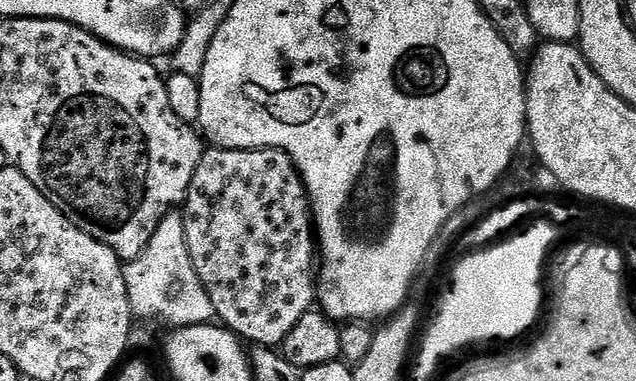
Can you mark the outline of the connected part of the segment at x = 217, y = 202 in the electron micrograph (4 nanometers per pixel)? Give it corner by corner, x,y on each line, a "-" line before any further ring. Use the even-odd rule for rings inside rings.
208,147
197,166
197,174
193,174
193,182
189,182
187,203
182,205
181,211
185,222
189,258
193,258
193,270
197,270
197,278
201,278
201,286
205,286
209,294
209,302
213,302
218,323
228,332
234,332
240,341
248,345
282,345
285,334
289,334
289,330
297,326
297,321
307,312
312,311
317,304
317,229
313,223
313,207
301,174
289,158
289,154
285,154
280,148

